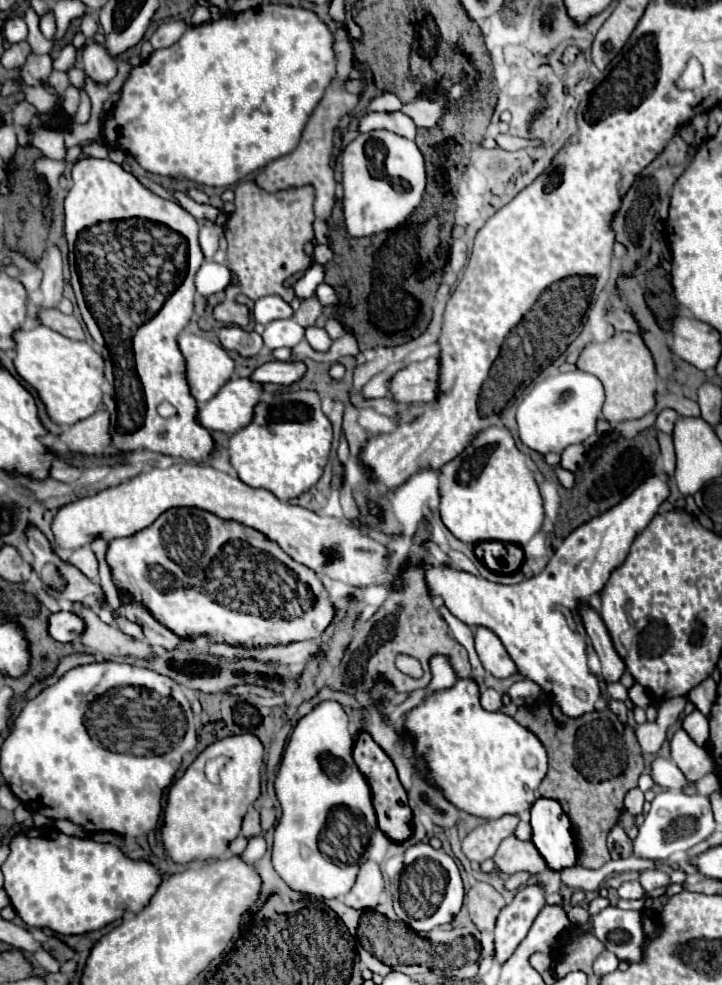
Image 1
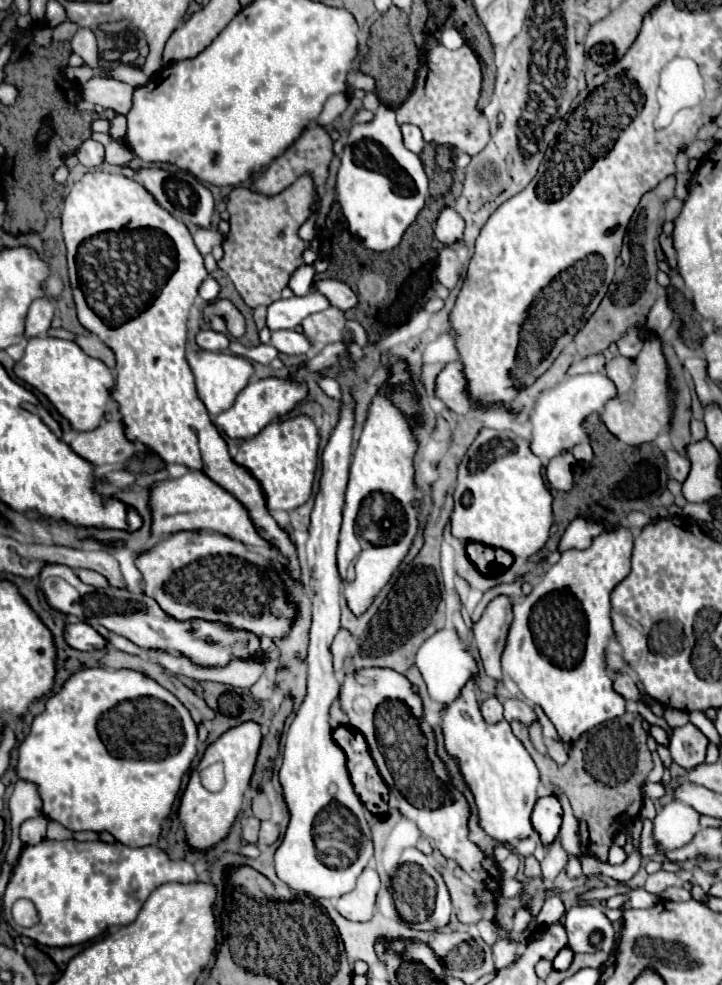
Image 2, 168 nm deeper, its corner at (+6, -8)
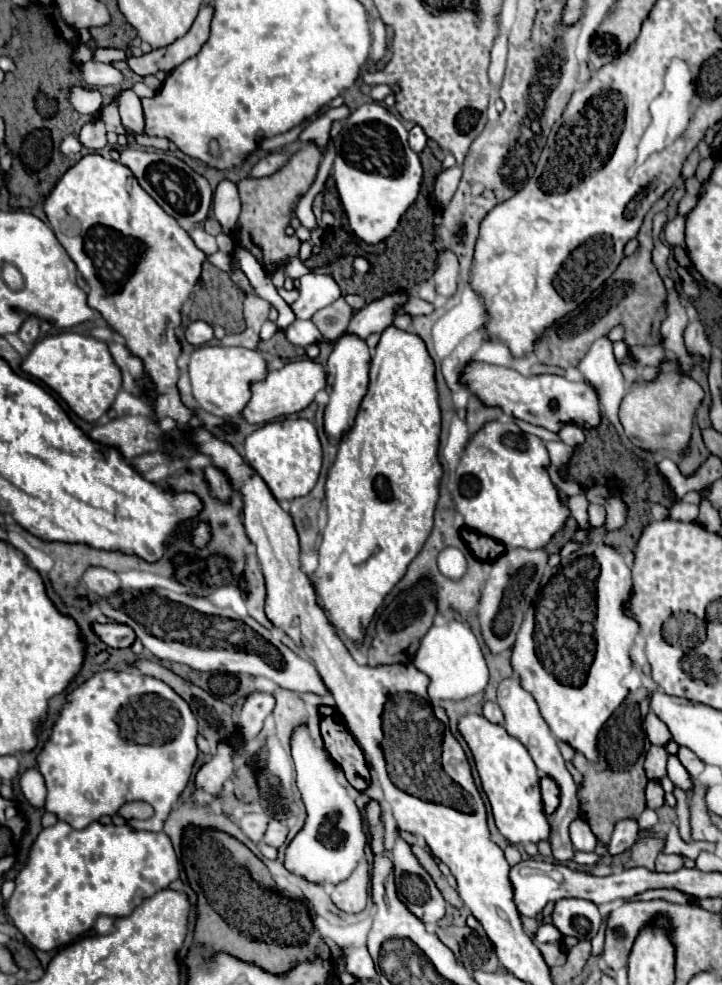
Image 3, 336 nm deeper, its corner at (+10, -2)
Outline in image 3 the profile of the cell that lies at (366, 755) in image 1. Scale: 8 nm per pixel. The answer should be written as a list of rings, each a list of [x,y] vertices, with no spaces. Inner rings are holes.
[[[320,708],[320,732],[324,746],[332,760],[342,768],[346,780],[358,790],[364,792],[370,786],[370,768],[366,764],[364,752],[356,744],[354,736],[346,730],[336,708]]]

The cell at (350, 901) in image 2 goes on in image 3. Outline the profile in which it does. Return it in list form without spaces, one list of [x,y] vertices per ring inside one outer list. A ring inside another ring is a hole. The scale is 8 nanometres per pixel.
[[[362,860],[356,866],[356,870],[332,890],[330,898],[340,910],[356,914],[366,908],[368,886],[370,886],[370,870],[368,870],[368,862]]]

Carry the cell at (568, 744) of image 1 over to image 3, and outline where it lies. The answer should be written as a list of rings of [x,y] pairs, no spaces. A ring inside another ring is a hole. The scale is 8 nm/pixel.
[[[644,688],[630,692],[598,734],[598,760],[588,760],[580,752],[576,752],[572,760],[574,768],[582,772],[582,784],[578,788],[580,814],[586,818],[594,836],[604,846],[608,846],[610,834],[618,820],[638,818],[638,814],[642,814],[642,810],[646,808],[644,788],[648,778],[642,764],[650,742],[644,734],[642,724],[644,716],[648,714],[648,700],[650,692]]]

